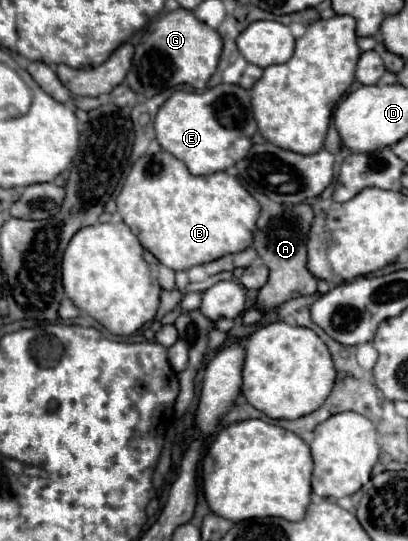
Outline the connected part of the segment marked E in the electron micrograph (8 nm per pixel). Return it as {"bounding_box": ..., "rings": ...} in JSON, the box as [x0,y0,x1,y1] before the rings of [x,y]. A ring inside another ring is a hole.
{"bounding_box":[154,84,256,176],"rings":[[[218,84],[204,92],[174,92],[158,110],[154,120],[158,144],[182,160],[196,176],[214,174],[234,166],[252,146],[256,122],[250,106],[250,92],[236,84]]]}

